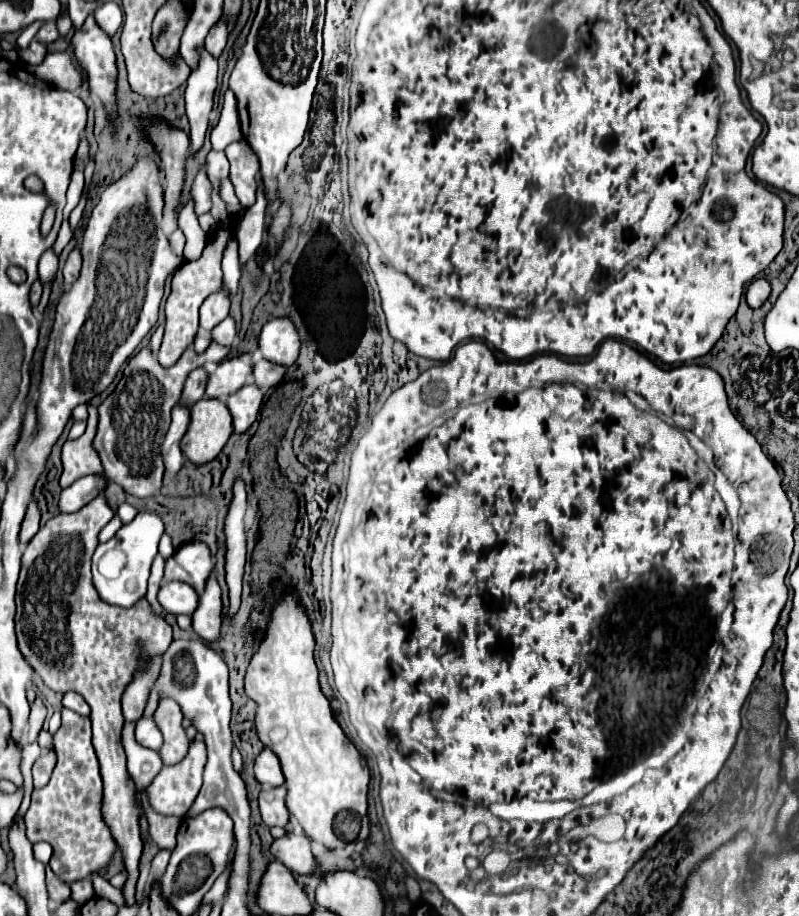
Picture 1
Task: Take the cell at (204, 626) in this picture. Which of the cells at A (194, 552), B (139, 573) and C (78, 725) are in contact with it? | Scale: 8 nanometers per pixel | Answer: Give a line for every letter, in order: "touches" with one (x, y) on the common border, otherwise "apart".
A: touches (206, 584)
B: apart
C: apart

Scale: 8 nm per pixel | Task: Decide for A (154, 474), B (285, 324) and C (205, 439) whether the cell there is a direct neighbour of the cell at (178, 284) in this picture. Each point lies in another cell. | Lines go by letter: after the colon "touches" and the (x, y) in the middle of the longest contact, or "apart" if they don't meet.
A: touches (174, 362)
B: apart
C: apart

